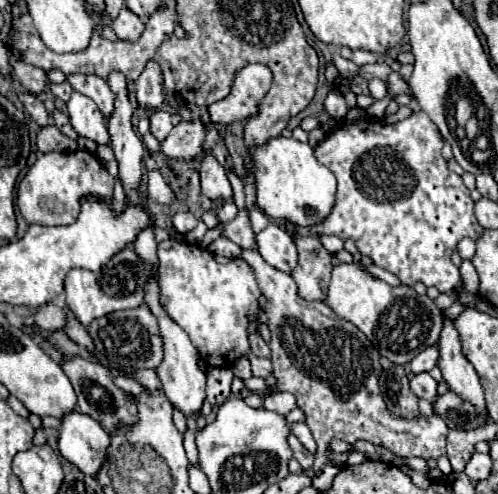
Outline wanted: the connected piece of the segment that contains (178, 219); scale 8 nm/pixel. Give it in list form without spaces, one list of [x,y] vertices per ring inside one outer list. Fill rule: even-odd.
[[[176,213],[172,217],[172,225],[174,225],[174,229],[178,233],[184,235],[184,233],[188,233],[188,231],[192,231],[196,227],[196,217],[192,213]]]

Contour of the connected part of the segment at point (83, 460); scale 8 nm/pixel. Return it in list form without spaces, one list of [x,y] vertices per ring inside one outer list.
[[[78,411],[62,417],[58,449],[82,473],[96,477],[108,451],[110,435],[98,421]]]

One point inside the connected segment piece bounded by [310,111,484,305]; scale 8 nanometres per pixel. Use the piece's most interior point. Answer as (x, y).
(397, 200)

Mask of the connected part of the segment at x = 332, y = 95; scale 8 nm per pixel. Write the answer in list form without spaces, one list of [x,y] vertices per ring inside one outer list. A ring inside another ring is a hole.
[[[332,89],[324,101],[326,111],[334,117],[334,119],[344,119],[348,113],[348,105],[344,101],[344,95],[338,89]]]

